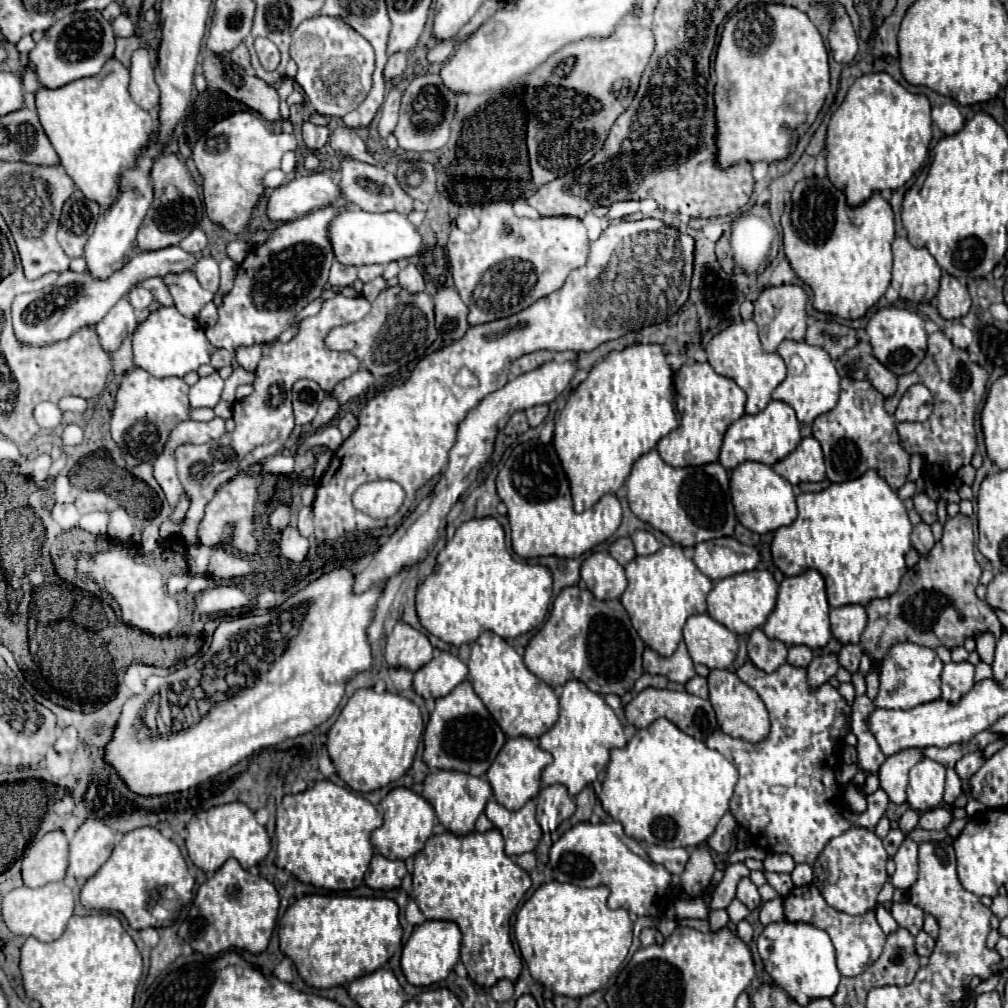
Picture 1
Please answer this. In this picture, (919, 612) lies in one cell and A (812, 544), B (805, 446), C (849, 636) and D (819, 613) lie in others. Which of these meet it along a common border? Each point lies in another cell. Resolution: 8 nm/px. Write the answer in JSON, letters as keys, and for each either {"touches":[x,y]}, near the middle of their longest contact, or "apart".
{"A":{"touches":[893,594]},"B":"apart","C":{"touches":[866,624]},"D":"apart"}

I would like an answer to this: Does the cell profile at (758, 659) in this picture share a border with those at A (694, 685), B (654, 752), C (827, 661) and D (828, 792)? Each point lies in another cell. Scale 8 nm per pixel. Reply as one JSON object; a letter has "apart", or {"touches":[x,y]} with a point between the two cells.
{"A":"apart","B":"apart","C":"apart","D":{"touches":[764,670]}}

